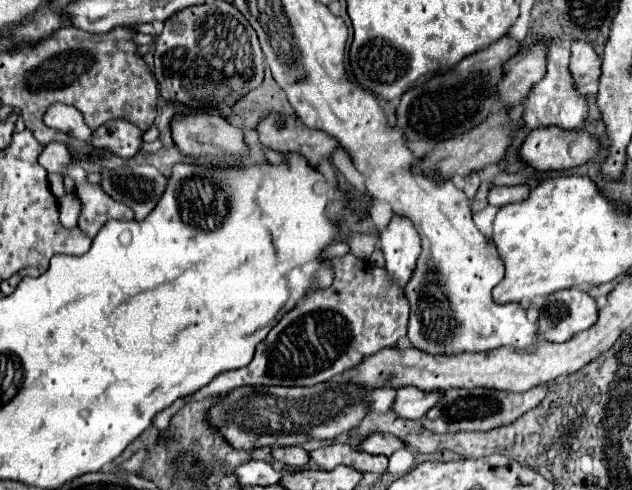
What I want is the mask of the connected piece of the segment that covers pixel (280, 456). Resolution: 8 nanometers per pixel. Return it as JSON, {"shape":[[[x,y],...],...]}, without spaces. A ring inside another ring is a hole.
{"shape":[[[285,446],[285,448],[273,448],[273,458],[279,464],[291,468],[303,468],[309,462],[309,452],[305,452],[301,446]]]}

